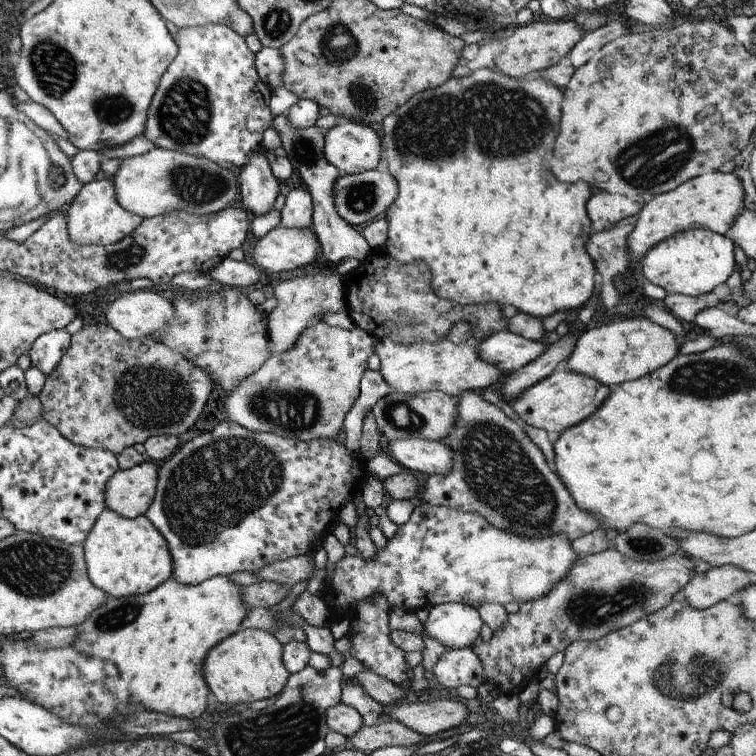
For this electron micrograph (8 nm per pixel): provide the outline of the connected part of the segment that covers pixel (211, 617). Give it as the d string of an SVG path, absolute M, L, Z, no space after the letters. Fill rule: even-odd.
M226 575L209 578L197 585L179 583L179 580L170 577L146 594L110 598L76 627L79 637L70 647L96 662L115 662L119 678L113 680L120 686L119 693L126 695L129 701L138 703L144 710L192 721L193 718L200 718L208 708L211 690L203 673L206 655L213 646L241 629L242 621L250 610L243 601L242 590L242 585Z

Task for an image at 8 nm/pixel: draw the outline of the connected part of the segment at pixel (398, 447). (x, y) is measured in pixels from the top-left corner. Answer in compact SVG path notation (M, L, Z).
M400 439L389 442L388 455L417 475L446 475L453 468L451 448L440 441Z

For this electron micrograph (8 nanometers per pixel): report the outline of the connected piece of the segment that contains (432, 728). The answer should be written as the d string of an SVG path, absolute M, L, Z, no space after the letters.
M439 699L427 702L398 702L387 708L386 718L399 720L423 736L432 736L470 720L468 707L464 702L453 699Z

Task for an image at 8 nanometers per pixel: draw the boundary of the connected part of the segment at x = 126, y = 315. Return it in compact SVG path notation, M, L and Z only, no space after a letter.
M150 289L132 291L118 298L106 312L108 324L130 340L153 337L174 315L174 305Z

